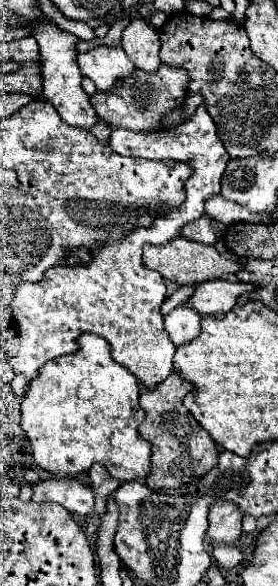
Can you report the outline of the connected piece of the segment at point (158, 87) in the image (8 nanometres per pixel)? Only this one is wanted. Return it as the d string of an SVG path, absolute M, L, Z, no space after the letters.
M161 65L157 73L147 71L135 71L133 77L125 79L121 87L117 87L111 93L95 93L91 95L91 105L101 121L111 125L113 129L131 129L131 131L159 131L161 119L165 113L171 113L173 109L181 107L187 97L187 71L173 69L167 65Z

